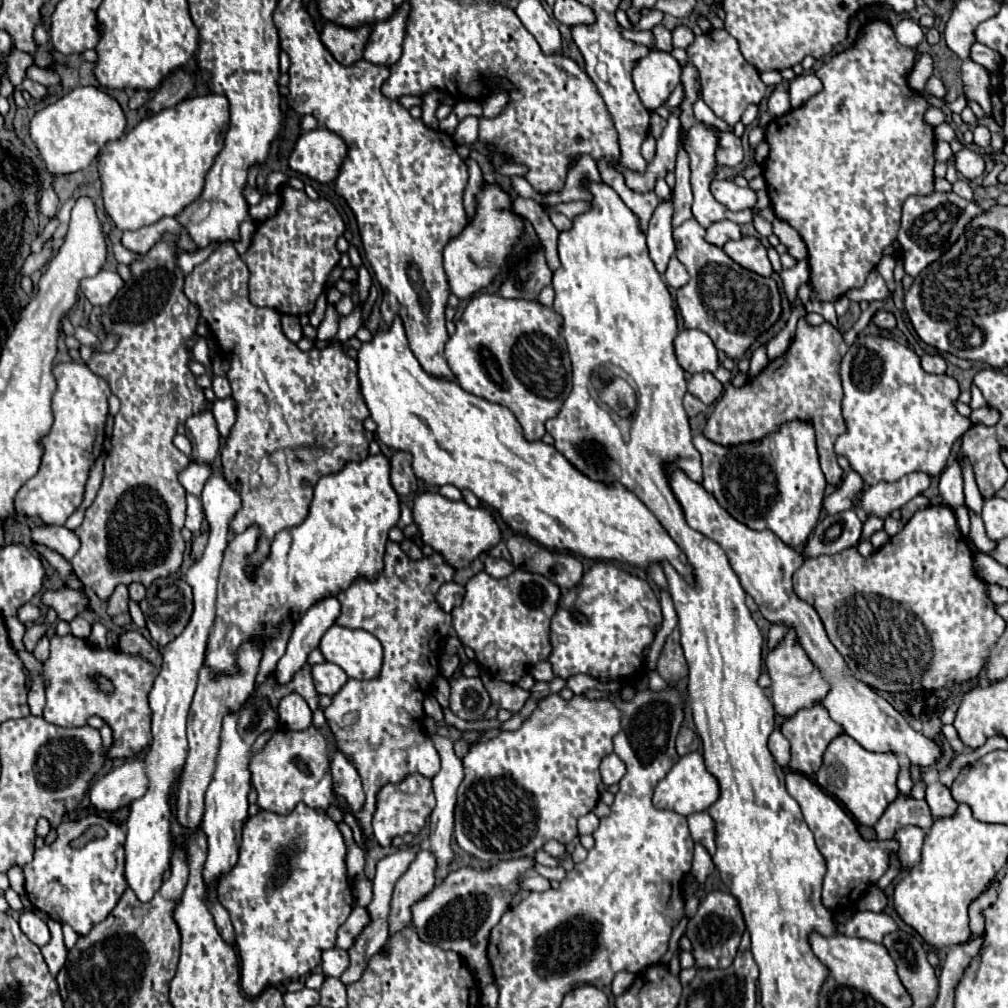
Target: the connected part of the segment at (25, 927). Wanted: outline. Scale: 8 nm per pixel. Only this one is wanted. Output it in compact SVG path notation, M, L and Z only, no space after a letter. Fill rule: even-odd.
M22 912L20 928L36 946L44 946L50 940L50 932L48 932L46 922L42 922L34 912Z

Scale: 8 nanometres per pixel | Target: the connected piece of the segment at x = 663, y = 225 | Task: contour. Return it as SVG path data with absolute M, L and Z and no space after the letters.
M660 202L654 210L646 232L646 244L650 252L650 260L654 262L660 274L666 272L668 260L674 256L674 240L672 240L672 202Z

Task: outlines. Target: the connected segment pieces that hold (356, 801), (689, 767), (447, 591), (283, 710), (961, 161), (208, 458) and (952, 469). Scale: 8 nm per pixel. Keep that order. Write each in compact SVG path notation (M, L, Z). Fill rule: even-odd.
M336 750L332 758L332 776L334 776L334 790L348 800L352 812L362 808L364 790L362 790L360 776L354 764L340 750Z
M688 752L686 756L680 756L680 760L670 768L666 778L662 782L658 782L658 786L654 790L654 806L660 810L674 810L682 816L690 816L694 812L708 810L710 804L714 804L718 800L718 796L720 796L718 780L710 772L706 772L702 754Z
M446 582L436 594L436 602L444 612L450 612L454 606L462 604L462 592L464 592L464 586L456 582Z
M290 694L280 702L280 724L288 730L306 730L312 724L312 710L300 694Z
M962 148L956 154L956 170L964 178L974 180L974 178L984 174L984 158L980 154L976 154L974 150L970 150L970 148Z
M210 410L186 420L186 436L192 442L192 462L212 464L220 452L220 434Z
M954 462L950 464L942 474L940 474L940 496L944 504L952 510L964 504L964 492L962 492L962 470L960 464Z

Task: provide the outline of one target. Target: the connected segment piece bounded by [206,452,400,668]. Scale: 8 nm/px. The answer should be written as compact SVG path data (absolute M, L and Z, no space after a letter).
M380 452L376 456L368 454L362 462L348 462L340 472L322 476L314 488L314 500L306 520L300 526L282 530L274 536L270 556L262 562L256 572L256 580L246 576L246 556L254 552L258 540L258 526L250 526L242 534L232 534L232 540L224 552L224 562L220 570L218 584L218 612L214 630L208 640L206 664L210 668L230 668L230 652L246 640L246 636L262 636L268 640L276 634L276 626L284 622L288 616L298 620L314 600L322 596L336 596L342 588L348 588L360 574L368 580L374 580L378 572L382 572L382 556L388 542L388 532L396 526L400 518L400 500L396 490L390 484L390 460Z

